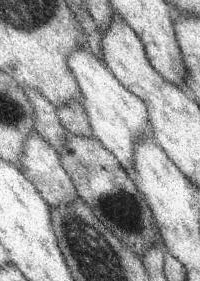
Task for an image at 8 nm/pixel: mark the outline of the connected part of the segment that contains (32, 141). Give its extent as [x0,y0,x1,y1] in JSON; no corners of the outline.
[21,131,79,210]

